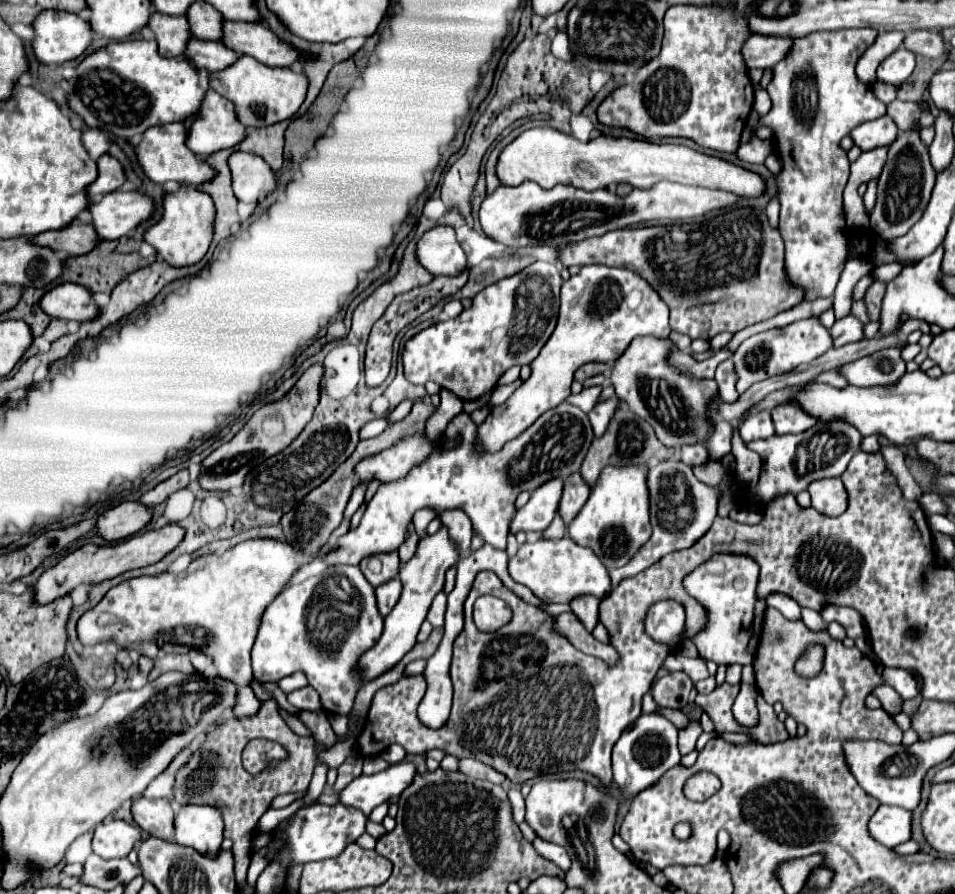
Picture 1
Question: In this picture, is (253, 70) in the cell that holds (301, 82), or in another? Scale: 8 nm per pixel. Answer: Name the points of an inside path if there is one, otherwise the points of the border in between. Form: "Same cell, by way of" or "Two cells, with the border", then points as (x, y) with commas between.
Same cell, by way of (277, 74)

